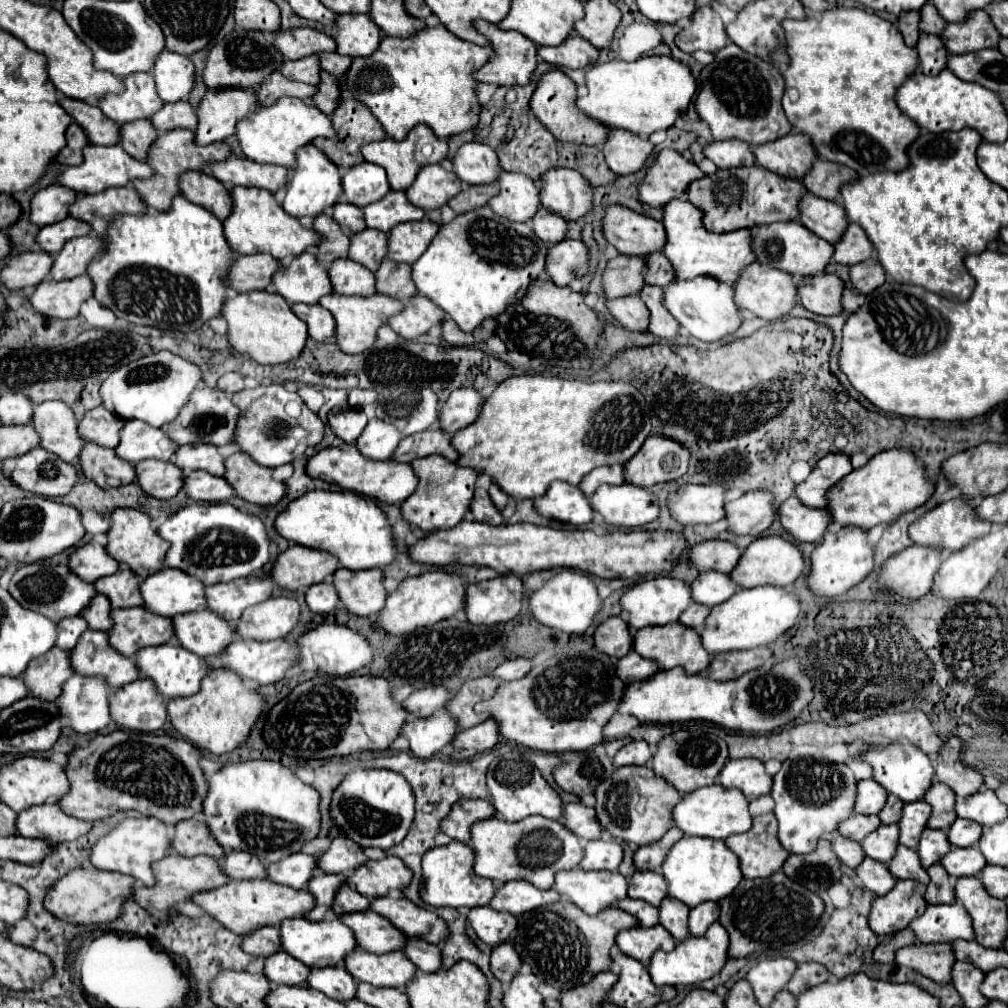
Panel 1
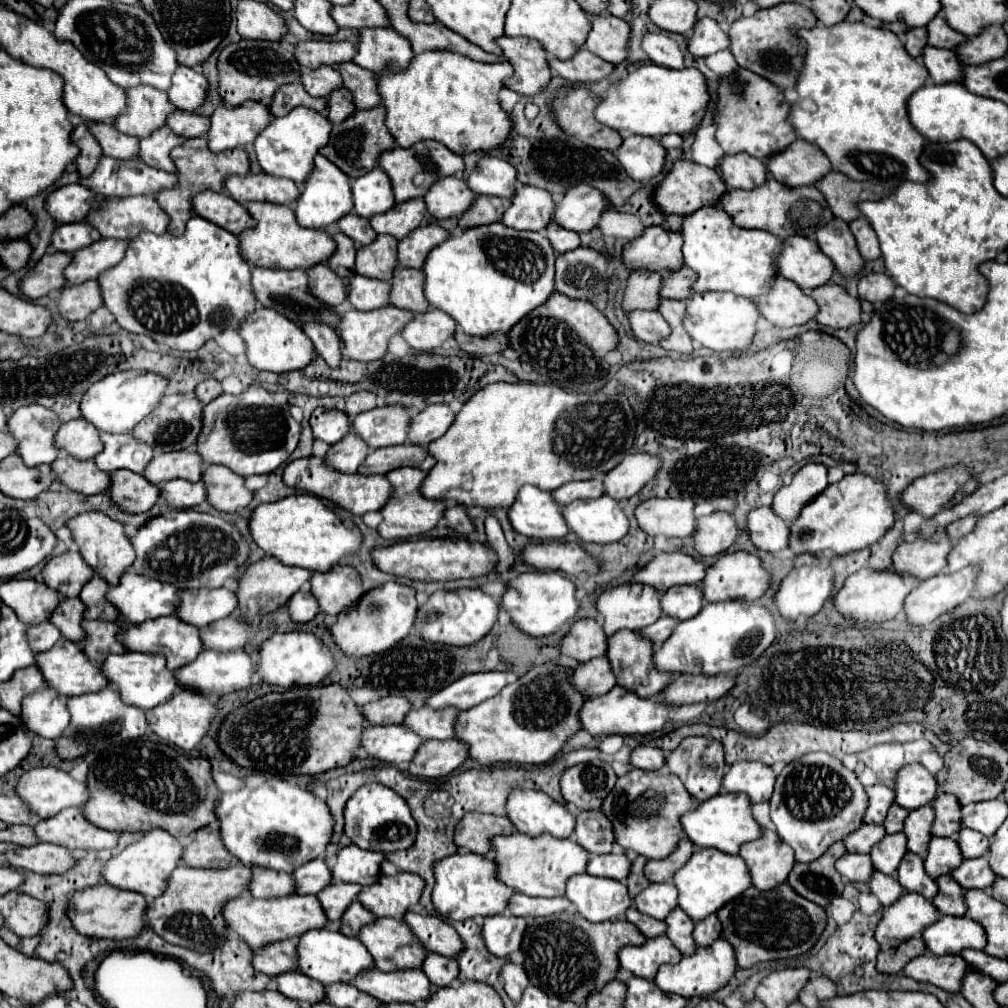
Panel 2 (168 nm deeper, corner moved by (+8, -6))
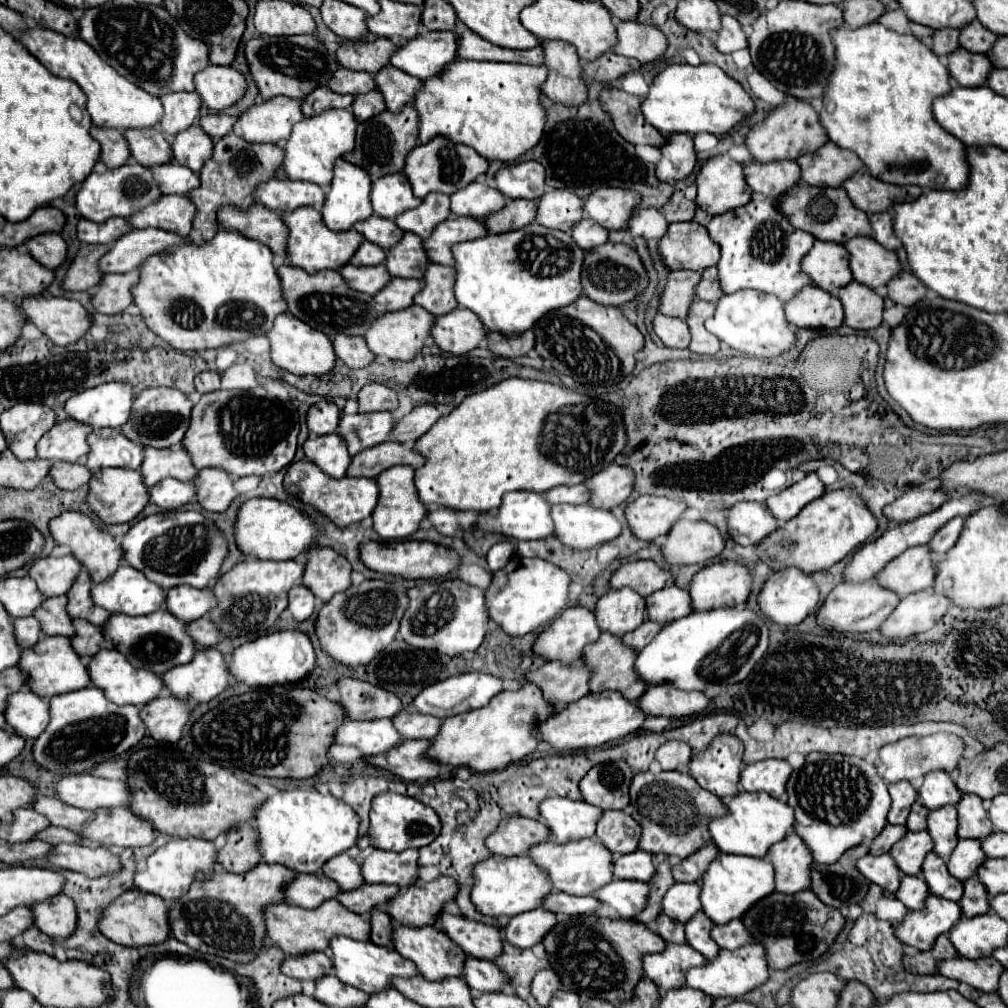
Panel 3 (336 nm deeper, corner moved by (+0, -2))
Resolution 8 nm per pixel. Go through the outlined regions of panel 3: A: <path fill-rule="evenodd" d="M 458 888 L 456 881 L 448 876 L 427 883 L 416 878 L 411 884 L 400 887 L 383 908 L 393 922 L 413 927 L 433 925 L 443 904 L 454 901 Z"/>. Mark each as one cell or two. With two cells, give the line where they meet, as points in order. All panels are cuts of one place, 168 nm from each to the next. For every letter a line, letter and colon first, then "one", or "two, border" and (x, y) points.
A: one

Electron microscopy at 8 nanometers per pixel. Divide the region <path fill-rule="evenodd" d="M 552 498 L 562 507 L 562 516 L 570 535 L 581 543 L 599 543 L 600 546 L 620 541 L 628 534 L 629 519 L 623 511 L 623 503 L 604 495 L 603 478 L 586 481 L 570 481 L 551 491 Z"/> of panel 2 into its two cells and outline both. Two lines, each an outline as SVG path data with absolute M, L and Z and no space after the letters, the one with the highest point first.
M603 478L586 481L570 481L551 491L552 498L562 508L578 499L596 499L604 494Z
M604 494L596 499L578 499L562 508L562 516L564 516L570 535L578 537L583 544L599 543L600 546L620 541L628 534L629 519L624 513L623 503Z

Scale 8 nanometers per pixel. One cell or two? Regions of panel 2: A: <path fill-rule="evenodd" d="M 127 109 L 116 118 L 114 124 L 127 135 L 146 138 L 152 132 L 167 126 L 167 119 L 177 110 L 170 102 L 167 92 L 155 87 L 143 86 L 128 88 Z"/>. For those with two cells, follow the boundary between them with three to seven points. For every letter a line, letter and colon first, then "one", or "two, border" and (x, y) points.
A: one

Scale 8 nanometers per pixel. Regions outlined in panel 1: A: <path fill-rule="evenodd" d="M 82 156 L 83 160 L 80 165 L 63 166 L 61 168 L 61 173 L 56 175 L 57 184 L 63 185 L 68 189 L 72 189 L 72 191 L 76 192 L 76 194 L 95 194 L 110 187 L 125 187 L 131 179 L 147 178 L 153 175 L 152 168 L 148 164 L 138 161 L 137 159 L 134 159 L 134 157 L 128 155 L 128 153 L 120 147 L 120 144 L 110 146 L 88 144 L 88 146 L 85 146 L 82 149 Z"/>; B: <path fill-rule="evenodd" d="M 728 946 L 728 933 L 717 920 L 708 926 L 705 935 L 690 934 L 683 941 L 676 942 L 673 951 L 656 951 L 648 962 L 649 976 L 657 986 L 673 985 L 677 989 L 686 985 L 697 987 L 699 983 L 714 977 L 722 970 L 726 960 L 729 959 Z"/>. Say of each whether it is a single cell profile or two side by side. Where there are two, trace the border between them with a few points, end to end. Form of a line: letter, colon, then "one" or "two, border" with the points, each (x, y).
A: one
B: one

